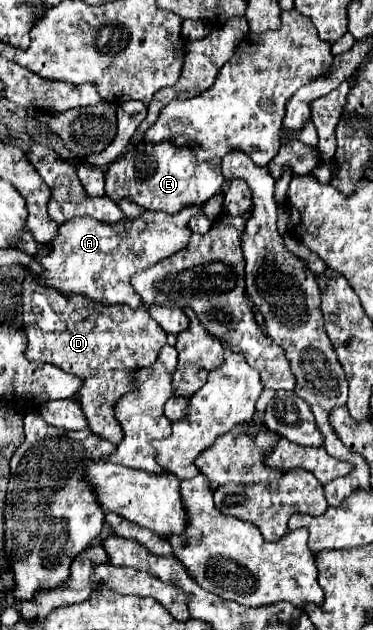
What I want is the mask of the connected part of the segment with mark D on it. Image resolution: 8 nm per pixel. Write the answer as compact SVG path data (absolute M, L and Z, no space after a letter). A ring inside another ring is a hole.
M30 273L22 283L22 303L24 303L24 333L28 337L26 357L28 361L44 361L60 367L66 373L72 373L82 379L82 387L74 395L78 405L82 405L88 429L98 437L118 445L122 441L122 429L114 419L114 403L132 389L132 371L148 367L156 361L158 351L166 345L166 333L150 317L148 309L130 309L128 305L96 305L86 297L64 297L56 289L48 289L38 283Z

